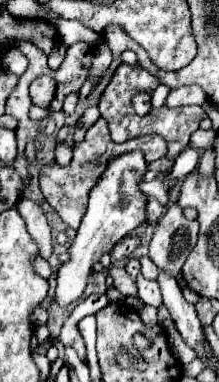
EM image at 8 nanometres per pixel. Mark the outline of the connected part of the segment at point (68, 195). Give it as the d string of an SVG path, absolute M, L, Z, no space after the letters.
M100 118L88 132L86 132L86 138L74 146L74 158L72 162L62 168L58 166L56 162L54 164L48 164L40 170L40 188L42 188L42 194L44 198L50 202L50 206L60 214L60 218L70 226L70 228L78 228L82 216L84 216L84 210L86 210L86 204L88 204L88 192L90 188L98 182L100 174L104 172L104 166L108 162L110 156L116 156L116 154L124 154L124 152L130 152L130 150L142 150L144 156L146 156L146 162L154 162L154 160L160 160L164 154L166 154L166 142L164 138L160 138L158 134L148 134L148 136L138 136L138 138L132 138L124 144L116 144L112 142L110 134L108 134L108 124L104 118Z

